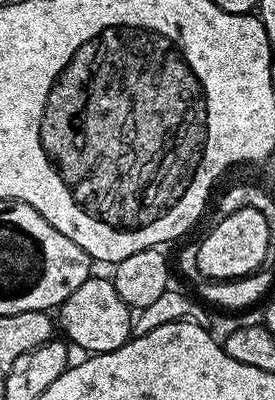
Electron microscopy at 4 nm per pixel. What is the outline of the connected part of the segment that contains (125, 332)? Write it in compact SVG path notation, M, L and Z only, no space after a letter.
M99 274L89 276L82 286L78 286L78 290L74 290L74 294L70 294L70 298L66 298L66 302L58 309L58 315L59 327L60 324L64 327L63 335L91 354L118 350L133 335L133 309L122 302L122 298L118 298L118 290L111 279L104 277L103 280Z

